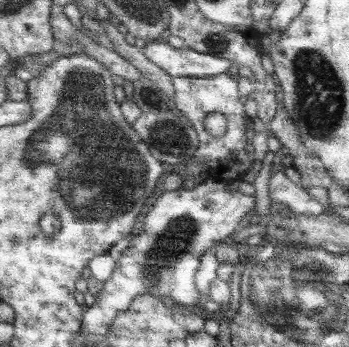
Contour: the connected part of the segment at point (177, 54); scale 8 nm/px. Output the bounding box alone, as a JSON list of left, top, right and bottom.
[142,41,234,79]

